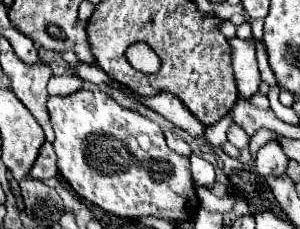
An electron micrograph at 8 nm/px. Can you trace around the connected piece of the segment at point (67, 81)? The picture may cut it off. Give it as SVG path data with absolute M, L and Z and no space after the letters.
M74 75L51 76L47 85L49 95L70 95L80 90L83 80Z

